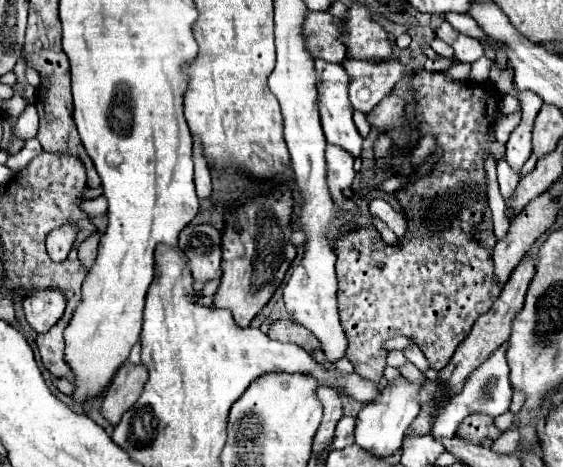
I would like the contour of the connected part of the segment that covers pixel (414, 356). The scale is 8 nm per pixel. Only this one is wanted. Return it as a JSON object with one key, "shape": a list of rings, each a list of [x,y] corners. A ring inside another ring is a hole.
{"shape":[[[416,345],[410,346],[410,349],[406,349],[404,351],[404,355],[408,357],[408,361],[410,363],[414,363],[420,371],[428,371],[428,361],[426,361],[426,357],[424,357],[424,353],[416,347]]]}

